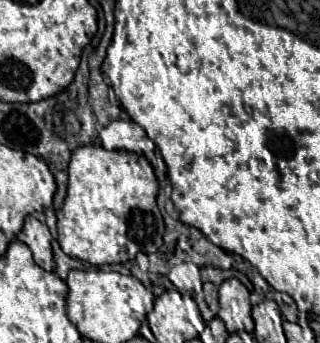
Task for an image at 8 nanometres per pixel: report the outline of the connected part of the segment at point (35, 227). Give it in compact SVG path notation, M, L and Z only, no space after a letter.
M28 217L24 221L22 231L18 233L18 241L26 243L32 253L34 253L34 261L44 269L44 271L54 271L56 269L56 261L52 255L52 235L46 227L46 223L38 221L36 217Z

